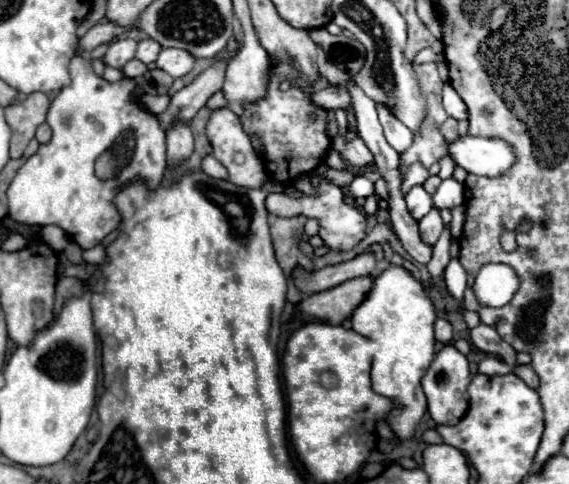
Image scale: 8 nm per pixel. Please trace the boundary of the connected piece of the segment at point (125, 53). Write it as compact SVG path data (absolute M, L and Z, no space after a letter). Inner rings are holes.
M120 38L120 40L116 40L114 44L110 44L110 48L108 48L106 56L104 56L104 62L106 62L108 66L120 70L128 60L134 58L134 54L136 54L136 44L138 44L138 42L132 40L132 38Z

